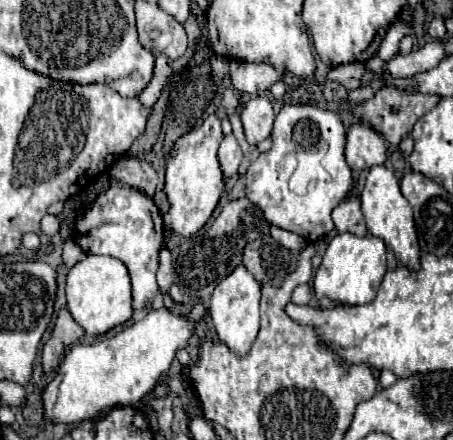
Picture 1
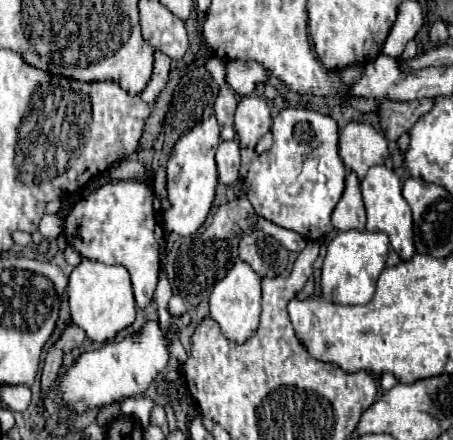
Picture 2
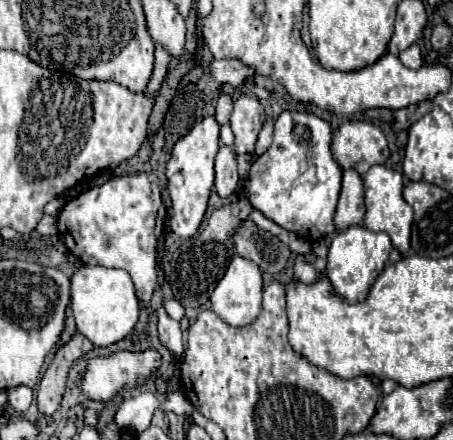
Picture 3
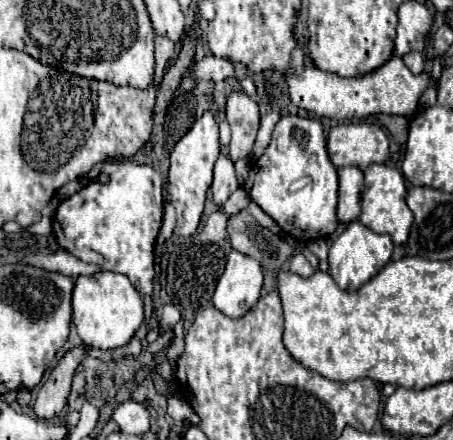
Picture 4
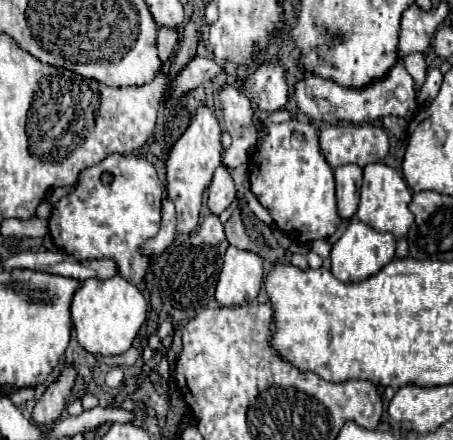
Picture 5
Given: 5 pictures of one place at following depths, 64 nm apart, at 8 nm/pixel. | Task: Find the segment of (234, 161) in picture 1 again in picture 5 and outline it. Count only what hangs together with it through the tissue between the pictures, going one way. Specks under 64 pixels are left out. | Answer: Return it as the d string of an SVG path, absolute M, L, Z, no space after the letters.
M218 166L208 188L208 208L212 214L222 214L234 200L234 182L228 168Z

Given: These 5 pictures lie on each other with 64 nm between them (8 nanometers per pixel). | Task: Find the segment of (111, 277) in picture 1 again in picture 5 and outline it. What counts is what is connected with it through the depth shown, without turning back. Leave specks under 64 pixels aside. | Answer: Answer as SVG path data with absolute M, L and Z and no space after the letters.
M122 276L108 280L84 280L74 294L70 312L72 324L78 336L78 344L94 356L118 356L124 354L146 320L146 300L140 290Z

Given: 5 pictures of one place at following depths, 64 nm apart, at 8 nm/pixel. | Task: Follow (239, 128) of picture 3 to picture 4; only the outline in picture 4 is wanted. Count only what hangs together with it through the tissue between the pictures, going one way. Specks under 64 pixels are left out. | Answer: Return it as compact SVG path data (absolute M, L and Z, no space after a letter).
M232 92L226 100L226 122L232 130L228 158L236 162L240 158L252 156L252 146L260 124L258 104L250 100L244 92Z

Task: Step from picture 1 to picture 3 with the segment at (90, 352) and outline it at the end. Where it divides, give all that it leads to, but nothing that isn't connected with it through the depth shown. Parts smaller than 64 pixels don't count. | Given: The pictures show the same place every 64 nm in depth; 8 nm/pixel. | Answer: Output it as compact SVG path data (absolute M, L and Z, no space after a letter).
M156 350L146 352L116 352L106 358L88 360L88 370L82 380L82 392L92 400L110 400L122 388L134 388L160 366Z

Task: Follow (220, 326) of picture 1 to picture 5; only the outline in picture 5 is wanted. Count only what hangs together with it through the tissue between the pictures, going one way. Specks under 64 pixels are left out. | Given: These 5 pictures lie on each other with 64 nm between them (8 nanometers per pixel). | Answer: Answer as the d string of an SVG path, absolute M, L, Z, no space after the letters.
M228 246L216 286L216 300L222 306L236 306L254 300L262 286L262 258L252 250Z

